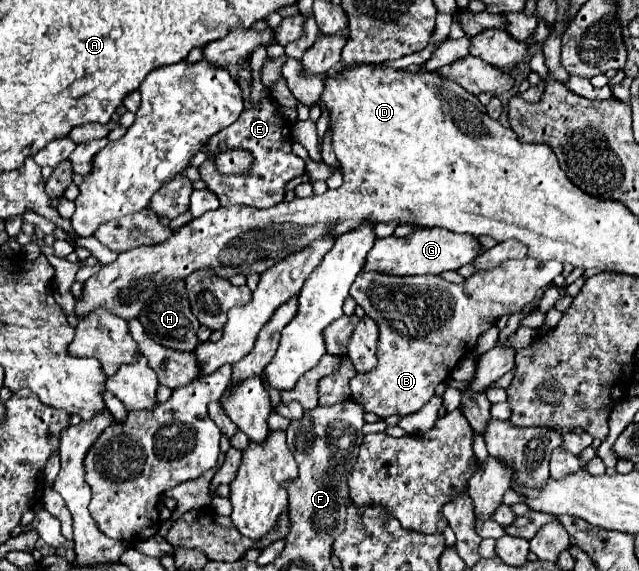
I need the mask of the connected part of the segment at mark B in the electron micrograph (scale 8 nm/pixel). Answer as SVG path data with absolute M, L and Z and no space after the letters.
M522 258L522 260L508 260L496 266L496 270L480 270L472 276L468 276L462 284L442 284L442 278L438 276L404 276L396 278L392 274L372 274L372 272L360 272L356 276L356 282L352 284L350 296L358 302L358 306L364 308L364 312L378 324L380 336L378 336L378 366L370 372L356 374L350 382L352 400L364 406L364 412L372 412L380 418L386 418L390 414L408 416L418 412L436 392L436 386L444 382L450 372L456 368L460 358L466 356L466 352L472 350L472 340L476 342L482 332L492 328L502 316L516 314L524 304L534 300L536 292L552 282L558 274L562 274L560 262L540 262L534 258Z

